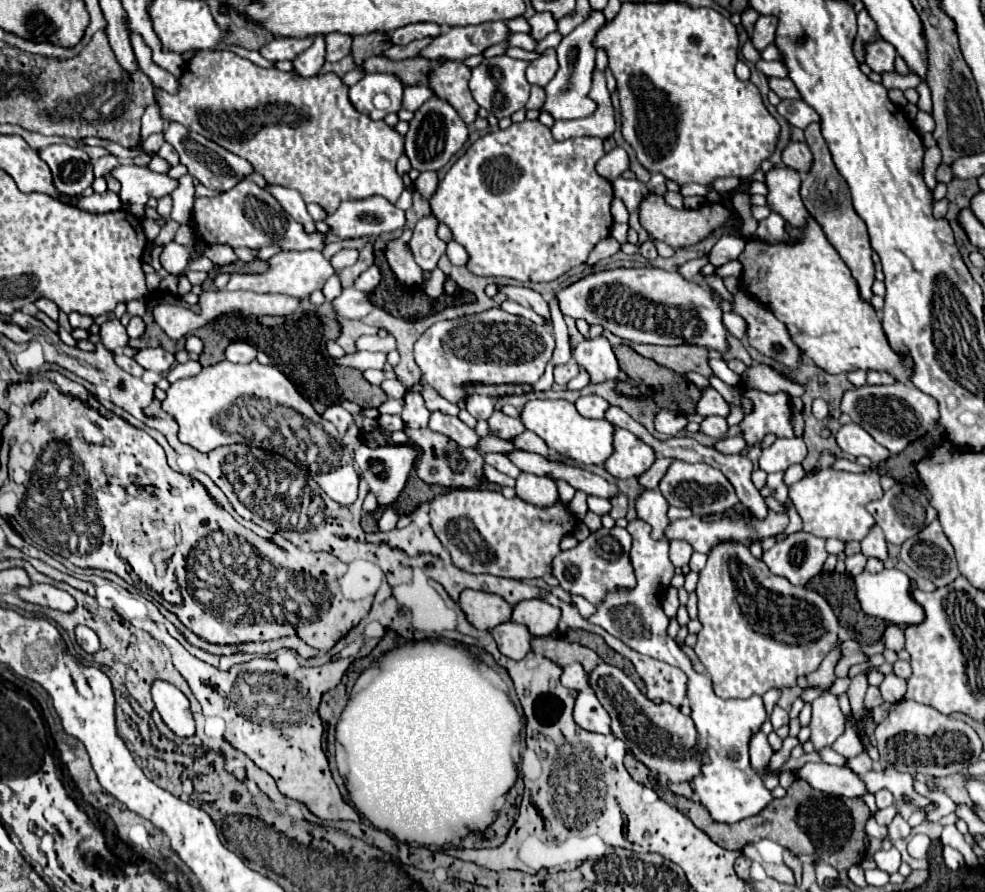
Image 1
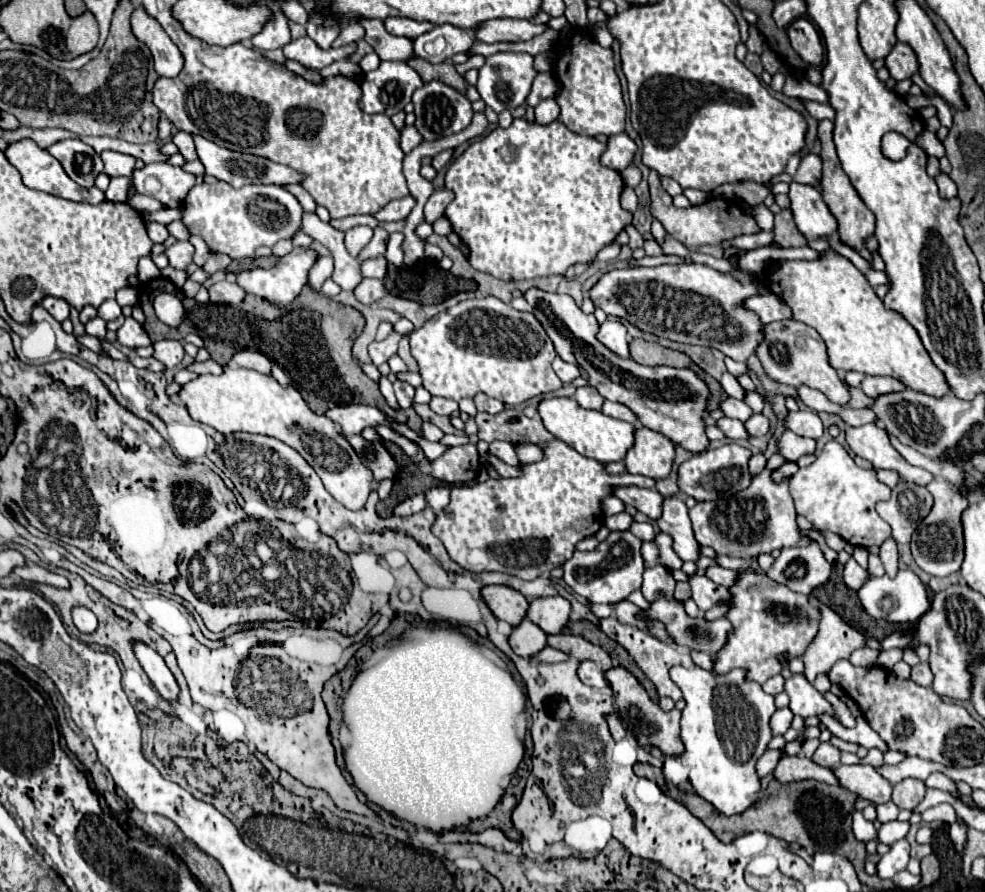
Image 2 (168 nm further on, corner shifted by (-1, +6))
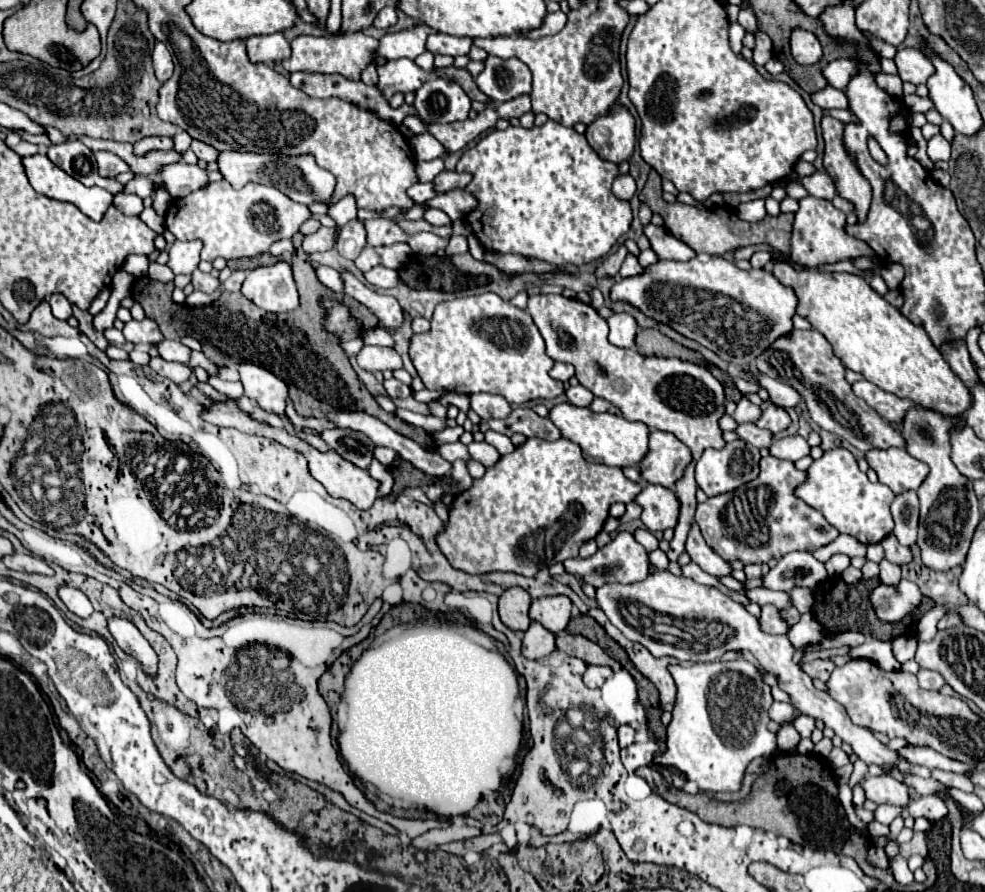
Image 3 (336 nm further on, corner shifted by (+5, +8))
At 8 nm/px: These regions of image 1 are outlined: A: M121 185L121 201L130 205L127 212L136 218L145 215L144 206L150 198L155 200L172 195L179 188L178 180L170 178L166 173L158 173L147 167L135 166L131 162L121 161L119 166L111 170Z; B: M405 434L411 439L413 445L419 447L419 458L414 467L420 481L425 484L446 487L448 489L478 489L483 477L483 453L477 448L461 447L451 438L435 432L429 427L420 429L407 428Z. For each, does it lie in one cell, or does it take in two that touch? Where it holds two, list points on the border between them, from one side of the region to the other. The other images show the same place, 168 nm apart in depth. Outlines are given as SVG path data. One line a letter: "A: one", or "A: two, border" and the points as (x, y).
A: one
B: one

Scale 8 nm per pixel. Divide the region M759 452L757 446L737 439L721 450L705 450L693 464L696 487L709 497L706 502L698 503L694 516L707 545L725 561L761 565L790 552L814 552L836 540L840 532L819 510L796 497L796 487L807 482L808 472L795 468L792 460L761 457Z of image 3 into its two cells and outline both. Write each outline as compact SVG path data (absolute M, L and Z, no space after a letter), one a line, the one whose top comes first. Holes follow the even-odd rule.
M744 440L728 442L721 450L707 449L694 463L693 477L696 487L703 490L706 496L719 496L736 490L748 482L755 480L760 473L761 454L757 446L752 446Z
M770 455L761 458L759 467L760 473L755 480L736 490L709 497L706 502L698 503L694 523L699 526L705 542L712 550L719 553L725 561L739 560L745 565L761 565L767 564L771 558L780 559L790 552L814 552L838 538L840 532L825 520L819 510L796 497L796 487L807 482L808 472L795 468L795 462L792 460Z

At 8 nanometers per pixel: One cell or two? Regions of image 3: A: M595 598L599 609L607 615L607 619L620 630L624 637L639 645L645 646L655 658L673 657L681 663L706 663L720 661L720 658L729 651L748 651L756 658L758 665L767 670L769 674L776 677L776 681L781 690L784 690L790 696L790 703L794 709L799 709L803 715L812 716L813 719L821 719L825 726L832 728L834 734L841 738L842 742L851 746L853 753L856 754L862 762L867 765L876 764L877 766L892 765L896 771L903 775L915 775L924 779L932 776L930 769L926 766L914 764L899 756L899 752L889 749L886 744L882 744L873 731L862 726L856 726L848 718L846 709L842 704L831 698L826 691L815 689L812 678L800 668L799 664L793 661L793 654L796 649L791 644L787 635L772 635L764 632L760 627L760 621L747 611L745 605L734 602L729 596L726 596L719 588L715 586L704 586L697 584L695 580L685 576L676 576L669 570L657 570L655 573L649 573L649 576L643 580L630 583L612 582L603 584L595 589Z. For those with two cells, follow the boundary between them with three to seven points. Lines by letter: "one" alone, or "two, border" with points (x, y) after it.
A: one

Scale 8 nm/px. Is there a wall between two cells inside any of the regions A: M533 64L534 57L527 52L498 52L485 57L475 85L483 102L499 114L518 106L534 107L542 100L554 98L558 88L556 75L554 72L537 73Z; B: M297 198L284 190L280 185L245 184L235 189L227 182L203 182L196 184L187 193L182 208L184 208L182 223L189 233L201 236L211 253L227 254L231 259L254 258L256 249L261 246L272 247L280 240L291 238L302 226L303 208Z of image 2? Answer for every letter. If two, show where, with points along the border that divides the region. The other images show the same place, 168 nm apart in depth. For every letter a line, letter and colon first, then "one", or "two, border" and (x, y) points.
A: two, border (538, 73), (532, 80), (530, 91), (524, 102), (525, 105)
B: one

